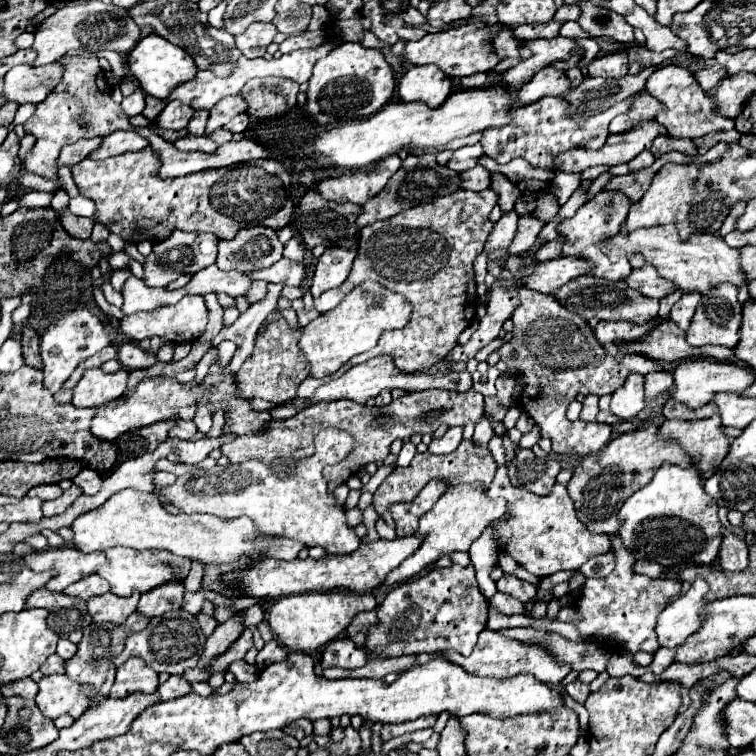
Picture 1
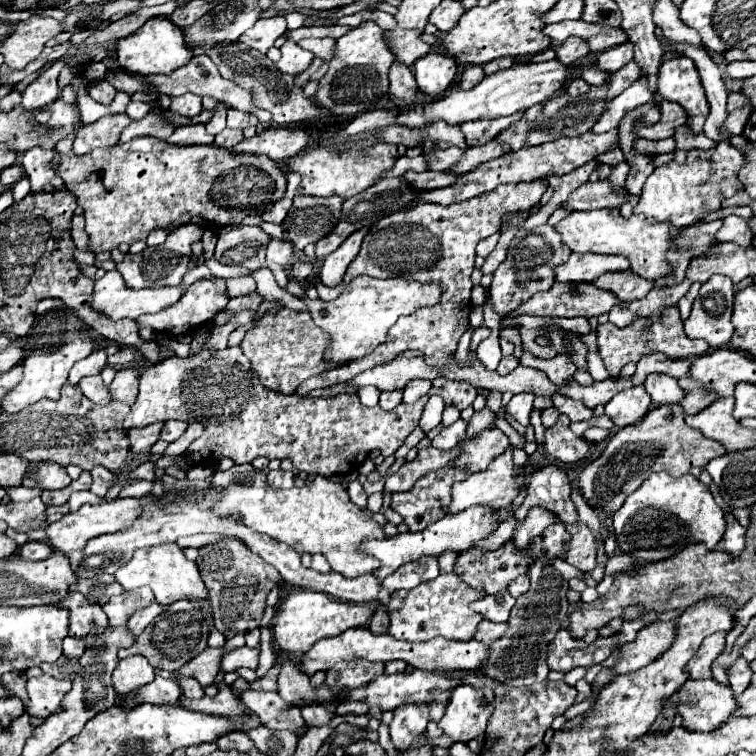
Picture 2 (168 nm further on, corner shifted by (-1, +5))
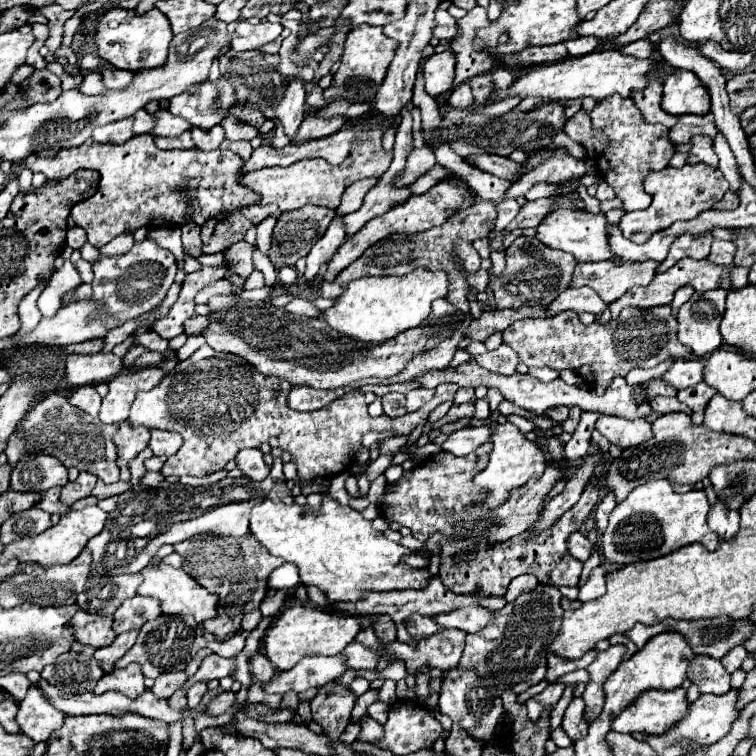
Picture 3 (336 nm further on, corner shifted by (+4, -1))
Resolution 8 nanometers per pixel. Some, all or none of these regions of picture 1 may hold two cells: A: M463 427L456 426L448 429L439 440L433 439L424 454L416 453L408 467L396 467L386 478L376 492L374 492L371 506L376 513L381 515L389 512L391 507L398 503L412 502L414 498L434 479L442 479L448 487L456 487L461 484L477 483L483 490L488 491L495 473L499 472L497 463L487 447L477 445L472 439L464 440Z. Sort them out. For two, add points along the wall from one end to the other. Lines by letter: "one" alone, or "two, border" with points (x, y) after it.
A: two, border (463, 439), (450, 453), (438, 455), (430, 451), (427, 452)

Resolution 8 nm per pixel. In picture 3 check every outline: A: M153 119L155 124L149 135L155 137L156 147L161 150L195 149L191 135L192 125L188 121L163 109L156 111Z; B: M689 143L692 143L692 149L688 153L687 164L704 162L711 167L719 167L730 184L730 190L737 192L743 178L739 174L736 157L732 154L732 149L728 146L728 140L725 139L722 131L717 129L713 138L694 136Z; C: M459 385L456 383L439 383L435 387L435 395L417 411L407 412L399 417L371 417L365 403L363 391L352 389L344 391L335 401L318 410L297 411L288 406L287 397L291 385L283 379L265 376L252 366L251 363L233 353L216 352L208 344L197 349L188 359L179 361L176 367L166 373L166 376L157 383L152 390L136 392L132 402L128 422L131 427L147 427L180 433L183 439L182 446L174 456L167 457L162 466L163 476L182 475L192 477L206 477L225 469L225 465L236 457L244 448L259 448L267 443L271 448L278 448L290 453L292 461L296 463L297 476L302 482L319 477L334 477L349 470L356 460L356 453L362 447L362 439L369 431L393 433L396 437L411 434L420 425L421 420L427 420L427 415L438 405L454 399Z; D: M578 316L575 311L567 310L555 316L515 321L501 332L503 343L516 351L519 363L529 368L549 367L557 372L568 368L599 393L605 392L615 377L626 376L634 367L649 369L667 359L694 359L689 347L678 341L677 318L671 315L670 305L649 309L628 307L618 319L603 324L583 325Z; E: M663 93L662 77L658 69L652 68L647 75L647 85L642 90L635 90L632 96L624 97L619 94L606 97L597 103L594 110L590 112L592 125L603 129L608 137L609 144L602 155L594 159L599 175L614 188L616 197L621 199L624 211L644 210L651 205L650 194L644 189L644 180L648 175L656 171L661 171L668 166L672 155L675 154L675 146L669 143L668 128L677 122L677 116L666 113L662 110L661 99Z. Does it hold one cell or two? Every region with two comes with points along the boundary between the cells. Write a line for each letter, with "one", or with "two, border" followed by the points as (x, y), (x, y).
A: two, border (190, 130), (183, 130), (178, 135), (171, 137), (155, 138)
B: two, border (713, 138), (712, 148), (718, 162), (717, 165)
C: one
D: one
E: two, border (632, 96), (645, 120), (648, 122), (660, 122), (667, 128)

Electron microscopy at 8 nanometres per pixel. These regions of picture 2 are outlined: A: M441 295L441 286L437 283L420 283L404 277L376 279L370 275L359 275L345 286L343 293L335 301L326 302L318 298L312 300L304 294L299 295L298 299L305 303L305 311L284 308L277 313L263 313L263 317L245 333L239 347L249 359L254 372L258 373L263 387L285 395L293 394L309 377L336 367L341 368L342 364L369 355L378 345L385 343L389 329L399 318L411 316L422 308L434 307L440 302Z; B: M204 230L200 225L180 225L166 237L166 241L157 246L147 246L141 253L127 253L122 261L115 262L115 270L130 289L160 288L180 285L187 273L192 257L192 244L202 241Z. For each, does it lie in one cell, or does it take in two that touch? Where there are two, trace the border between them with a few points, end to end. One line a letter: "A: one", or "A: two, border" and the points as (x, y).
A: two, border (307, 309), (310, 317), (329, 336), (329, 344), (324, 353), (325, 359), (341, 364)
B: one

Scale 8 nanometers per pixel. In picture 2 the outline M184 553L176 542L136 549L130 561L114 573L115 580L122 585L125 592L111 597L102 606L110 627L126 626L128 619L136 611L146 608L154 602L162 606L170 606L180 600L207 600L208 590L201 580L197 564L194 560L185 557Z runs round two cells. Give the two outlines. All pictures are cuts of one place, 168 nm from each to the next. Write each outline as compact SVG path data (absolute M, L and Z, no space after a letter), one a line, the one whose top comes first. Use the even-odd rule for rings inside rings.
M176 542L136 549L130 561L114 573L115 580L125 591L136 590L144 586L151 588L156 602L162 606L170 606L180 600L207 600L208 590L201 580L197 564L194 560L185 557L184 553Z
M144 586L136 590L125 591L119 596L111 597L102 608L103 612L106 613L110 627L122 627L126 626L128 619L136 611L146 608L146 606L154 602L156 602L156 599L151 588Z

